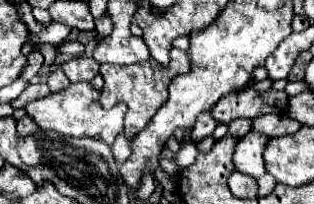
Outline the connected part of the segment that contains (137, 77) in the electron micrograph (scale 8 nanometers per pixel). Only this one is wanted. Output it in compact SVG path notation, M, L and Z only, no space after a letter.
M172 49L170 51L170 63L168 65L160 65L154 59L146 61L146 63L136 63L136 65L114 65L114 63L104 63L100 67L100 73L104 77L104 89L100 95L100 105L104 109L112 109L116 103L126 103L128 105L128 113L124 117L124 135L126 139L134 139L146 125L148 121L154 117L154 113L162 107L162 103L168 99L168 85L176 75L188 73L190 71L190 59L186 51L180 49Z

